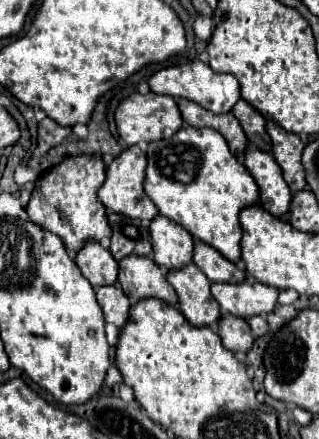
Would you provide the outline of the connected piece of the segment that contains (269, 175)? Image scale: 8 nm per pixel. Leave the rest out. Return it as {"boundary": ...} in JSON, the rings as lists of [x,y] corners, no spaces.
{"boundary":[[[250,144],[244,154],[244,166],[250,170],[260,188],[262,208],[278,218],[286,216],[290,210],[292,192],[288,190],[288,184],[284,182],[276,160],[268,152],[262,152]]]}

